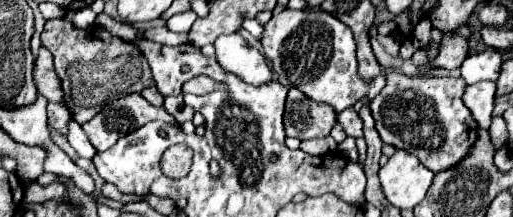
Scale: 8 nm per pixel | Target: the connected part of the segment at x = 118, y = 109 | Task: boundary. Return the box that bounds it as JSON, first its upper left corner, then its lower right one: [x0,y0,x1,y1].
[85,94,177,152]

